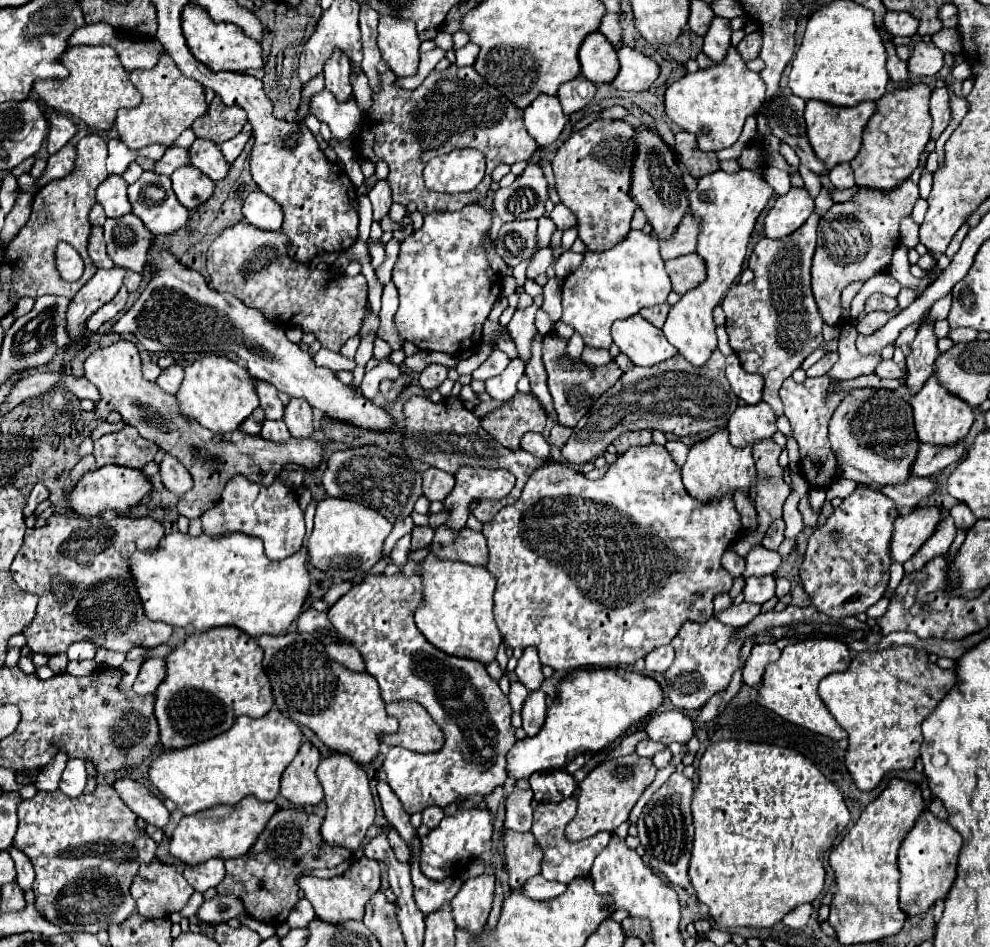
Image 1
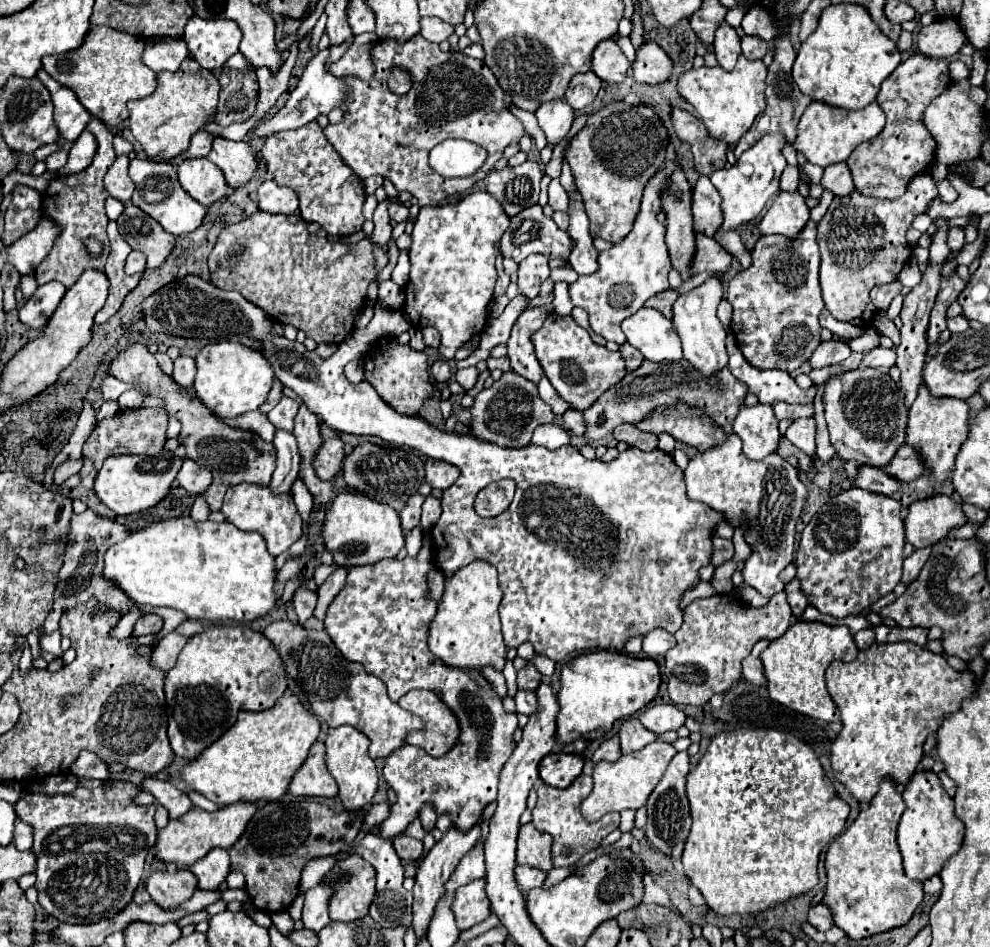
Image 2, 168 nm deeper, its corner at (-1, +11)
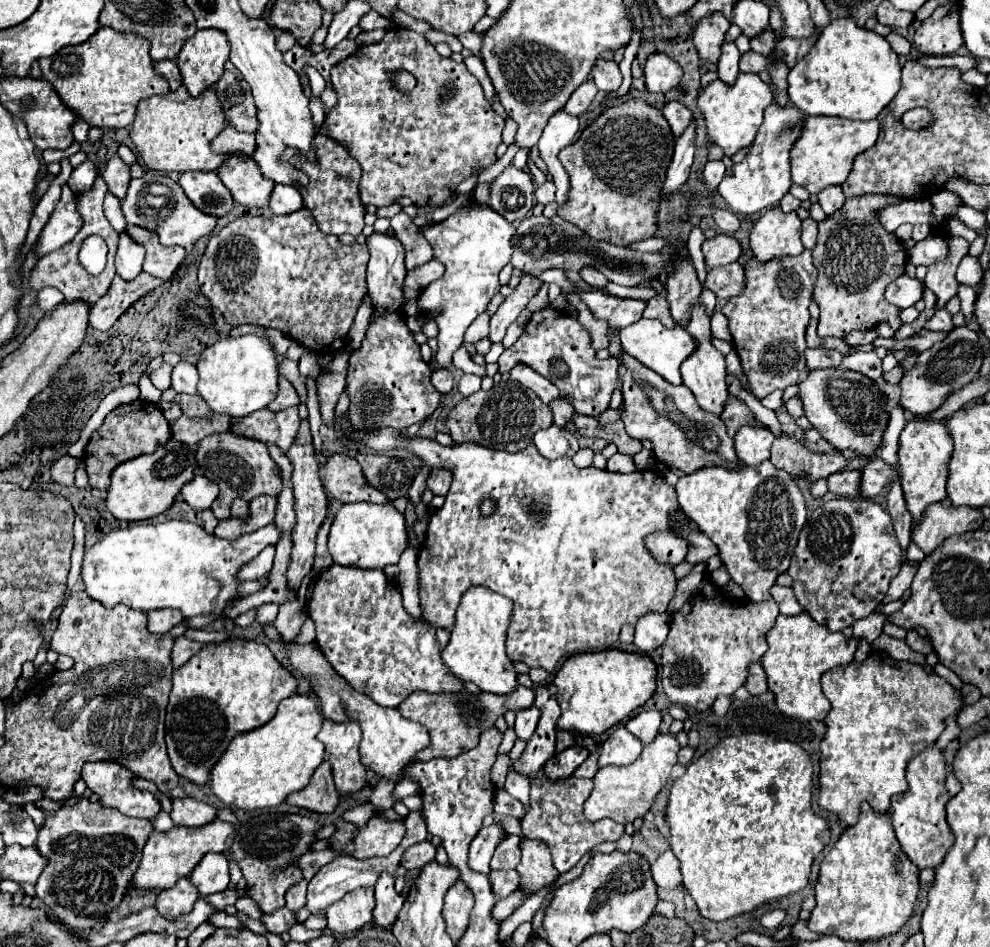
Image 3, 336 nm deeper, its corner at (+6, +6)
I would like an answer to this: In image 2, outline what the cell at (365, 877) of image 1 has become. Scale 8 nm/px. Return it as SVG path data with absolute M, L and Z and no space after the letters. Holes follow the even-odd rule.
M350 855L348 859L336 863L336 867L326 875L326 881L334 887L334 895L330 899L332 921L350 923L368 915L376 893L376 871L366 859ZM338 871L344 871L350 877L340 879Z

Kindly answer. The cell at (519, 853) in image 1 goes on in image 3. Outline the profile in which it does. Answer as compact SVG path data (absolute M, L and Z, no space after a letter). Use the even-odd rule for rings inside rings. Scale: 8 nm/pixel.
M523 838L521 844L521 862L517 864L517 872L521 876L521 888L529 892L537 892L543 886L557 880L559 872L555 872L551 864L551 854L547 844L539 840Z

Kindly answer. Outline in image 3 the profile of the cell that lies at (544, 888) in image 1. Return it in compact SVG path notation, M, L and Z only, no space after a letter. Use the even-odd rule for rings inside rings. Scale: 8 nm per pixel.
M493 870L489 874L491 878L491 886L493 886L493 892L499 896L499 898L507 898L513 890L519 888L519 874L517 870Z

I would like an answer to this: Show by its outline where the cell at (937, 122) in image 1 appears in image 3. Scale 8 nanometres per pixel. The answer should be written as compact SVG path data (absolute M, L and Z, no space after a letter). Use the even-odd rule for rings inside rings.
M915 108L903 114L903 126L909 130L923 130L931 126L931 110L929 108Z

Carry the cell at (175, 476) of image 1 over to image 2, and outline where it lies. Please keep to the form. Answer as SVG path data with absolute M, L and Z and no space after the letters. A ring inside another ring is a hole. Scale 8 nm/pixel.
M186 459L180 473L178 473L178 485L192 495L200 495L206 491L206 487L212 485L212 475L204 467L198 467L194 461Z

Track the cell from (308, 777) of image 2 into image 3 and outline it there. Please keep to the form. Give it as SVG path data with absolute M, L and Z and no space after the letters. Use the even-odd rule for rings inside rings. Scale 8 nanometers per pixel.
M327 760L319 764L319 768L311 776L311 784L307 784L303 792L293 792L291 796L287 796L287 804L291 806L307 808L313 812L327 812L327 814L335 810L337 802L339 802L339 794L335 790L331 764Z

